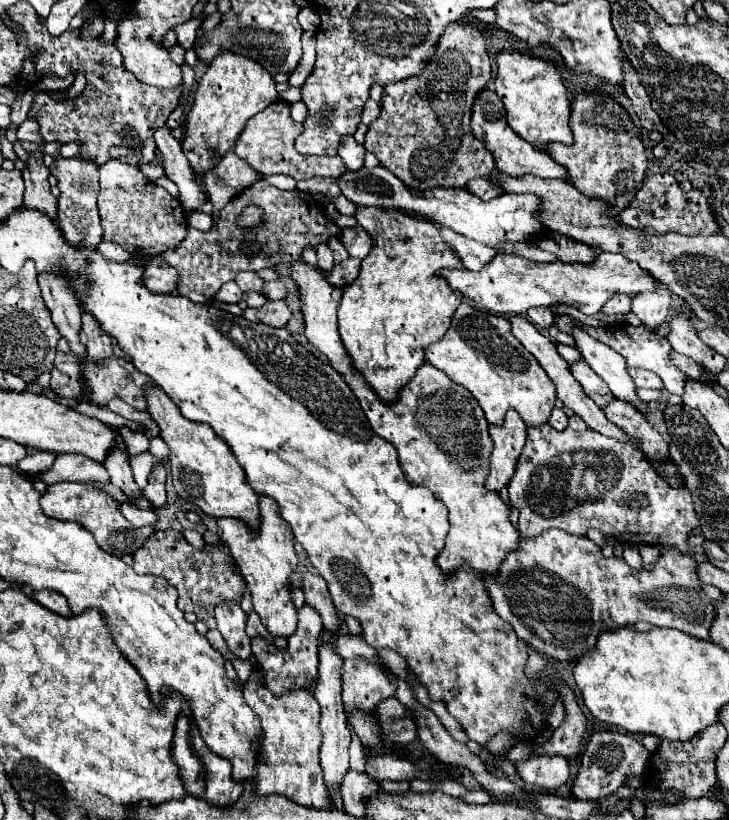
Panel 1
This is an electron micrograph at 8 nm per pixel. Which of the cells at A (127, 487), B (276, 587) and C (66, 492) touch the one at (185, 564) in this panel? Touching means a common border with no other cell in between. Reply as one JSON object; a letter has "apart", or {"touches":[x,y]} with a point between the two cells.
{"A":"apart","B":{"touches":[234,561]},"C":{"touches":[143,541]}}

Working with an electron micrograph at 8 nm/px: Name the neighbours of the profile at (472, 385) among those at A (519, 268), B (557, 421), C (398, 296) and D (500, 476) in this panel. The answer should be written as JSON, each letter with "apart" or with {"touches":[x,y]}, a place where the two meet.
{"A":{"touches":[483,308]},"B":{"touches":[549,415]},"C":{"touches":[444,334]},"D":{"touches":[505,415]}}

